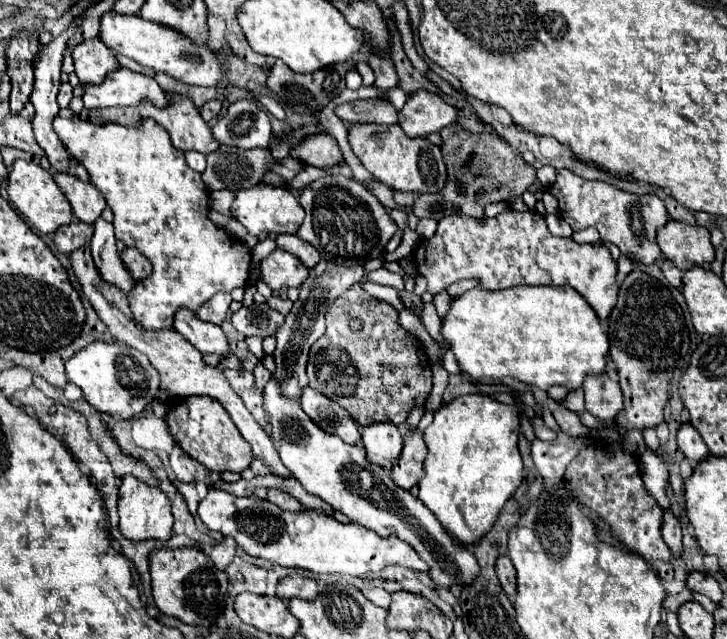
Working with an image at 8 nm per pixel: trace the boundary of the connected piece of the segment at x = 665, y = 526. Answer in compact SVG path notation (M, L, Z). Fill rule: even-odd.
M672 511L664 513L664 523L662 523L662 537L664 543L670 547L672 557L680 559L682 557L682 531L680 531L680 521L672 515Z

